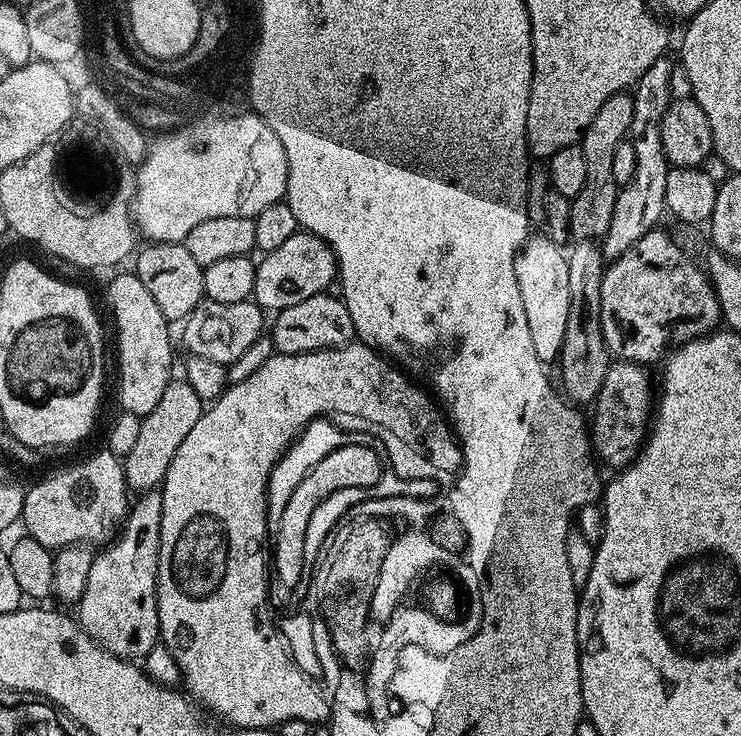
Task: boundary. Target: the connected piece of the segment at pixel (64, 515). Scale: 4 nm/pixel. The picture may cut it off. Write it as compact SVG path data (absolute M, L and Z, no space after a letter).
M101 450L89 460L73 468L64 468L25 491L23 531L49 550L103 545L109 539L108 528L115 526L116 519L118 524L122 516L122 512L112 505L112 496L120 496L123 492L126 492L126 485L121 457Z

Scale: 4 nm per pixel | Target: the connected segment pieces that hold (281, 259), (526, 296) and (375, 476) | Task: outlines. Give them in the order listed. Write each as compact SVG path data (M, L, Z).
M298 230L278 250L263 253L256 266L252 296L261 308L279 310L327 293L328 283L331 280L333 283L337 276L336 256L331 246L312 232Z
M547 234L529 235L514 262L514 274L522 294L522 310L526 310L526 326L530 326L534 354L538 354L546 366L551 365L551 360L552 363L559 361L566 321L570 315L569 269L565 249Z
M347 444L339 447L318 462L314 469L295 487L294 493L285 499L285 504L278 518L278 526L274 528L272 547L274 546L274 562L272 568L282 585L292 588L301 585L302 566L304 565L305 534L307 523L322 502L342 489L372 488L384 474L384 462L381 453L367 444Z

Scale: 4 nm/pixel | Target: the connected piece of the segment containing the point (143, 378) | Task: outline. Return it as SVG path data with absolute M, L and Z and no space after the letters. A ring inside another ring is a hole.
M134 274L116 276L108 288L108 300L112 303L112 316L116 319L116 336L120 339L120 385L116 392L120 395L120 408L125 412L143 417L158 406L162 390L166 390L168 381L173 379L172 372L172 336L168 333L170 321L158 310L158 302L150 295L150 290Z

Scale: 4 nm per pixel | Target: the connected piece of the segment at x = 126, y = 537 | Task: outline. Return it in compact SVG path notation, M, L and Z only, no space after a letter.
M153 490L147 494L141 495L140 500L133 506L129 512L126 512L126 519L123 521L124 533L113 539L103 550L97 551L92 557L92 565L90 566L90 578L86 578L86 590L82 594L82 598L78 601L78 609L80 608L80 616L78 615L78 623L90 638L94 638L108 651L112 656L120 656L124 660L133 662L139 661L149 652L152 647L160 640L160 623L158 622L158 602L156 601L156 571L158 570L158 562L160 561L160 527L162 526L162 498L160 492Z

